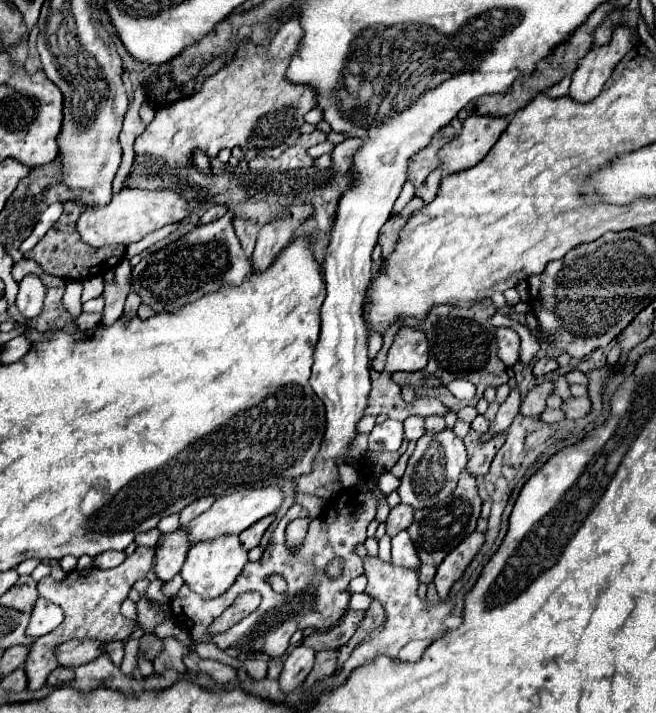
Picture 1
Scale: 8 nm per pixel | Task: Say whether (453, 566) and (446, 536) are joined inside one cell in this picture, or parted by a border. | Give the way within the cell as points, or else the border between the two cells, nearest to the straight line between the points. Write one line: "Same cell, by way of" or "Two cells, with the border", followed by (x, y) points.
Two cells, with the border (433, 581), (442, 561), (468, 535), (471, 535), (476, 530)

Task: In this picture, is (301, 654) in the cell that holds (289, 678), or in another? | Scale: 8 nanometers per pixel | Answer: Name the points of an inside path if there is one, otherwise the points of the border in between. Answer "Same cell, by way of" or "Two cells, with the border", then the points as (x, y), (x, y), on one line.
Same cell, by way of (290, 667), (296, 656)

